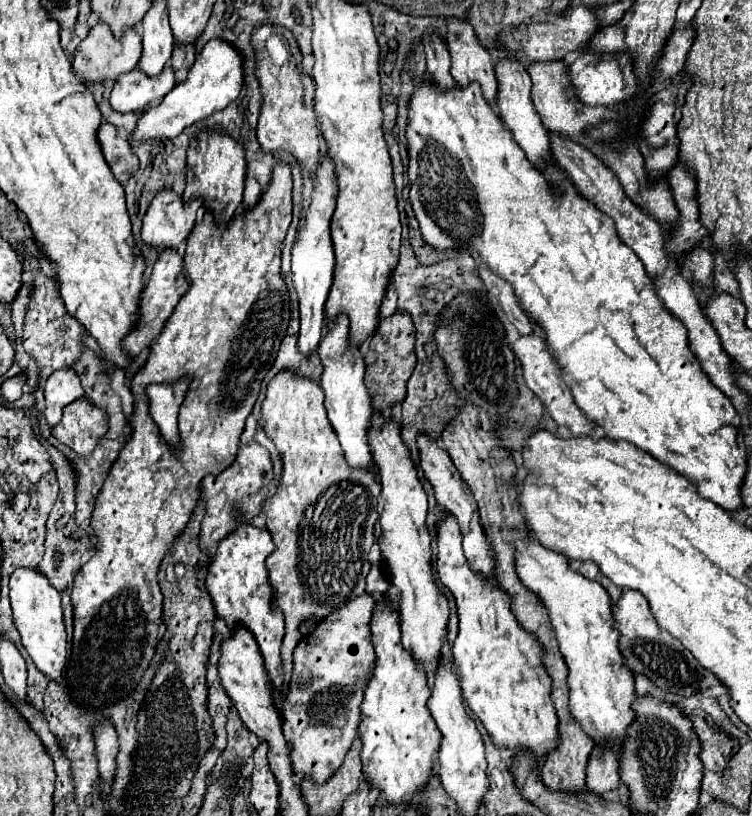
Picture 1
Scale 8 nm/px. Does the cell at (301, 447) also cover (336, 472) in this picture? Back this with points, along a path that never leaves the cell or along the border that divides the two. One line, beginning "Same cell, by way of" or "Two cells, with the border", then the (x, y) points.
Same cell, by way of (330, 451)

